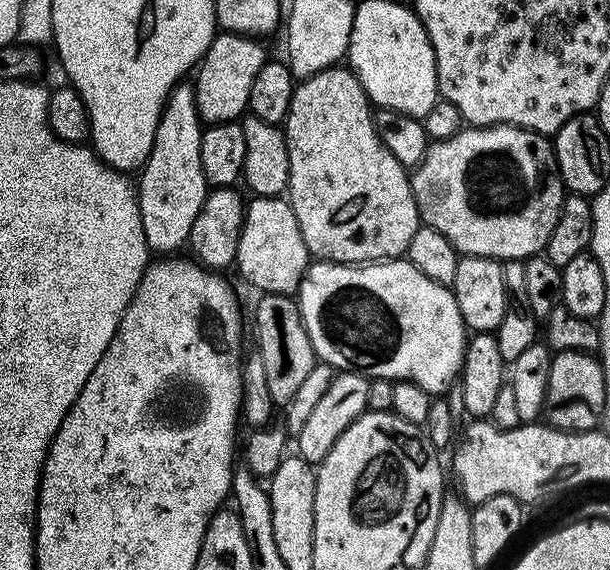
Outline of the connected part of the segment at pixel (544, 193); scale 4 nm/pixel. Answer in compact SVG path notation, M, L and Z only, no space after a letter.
M470 126L459 130L456 136L434 142L420 165L413 167L410 186L414 189L419 219L448 236L459 255L499 260L525 260L541 255L552 228L556 228L564 197L551 139L523 126Z

